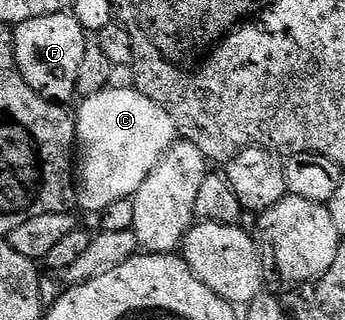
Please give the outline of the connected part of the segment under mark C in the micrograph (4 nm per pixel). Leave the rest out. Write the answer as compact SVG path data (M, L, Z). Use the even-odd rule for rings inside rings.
M109 86L96 95L89 95L83 100L80 112L75 112L76 121L76 145L78 152L78 170L74 175L76 188L76 203L84 211L101 213L123 199L131 199L136 191L150 177L154 165L167 153L178 139L176 122L150 97L146 97L141 91L128 87Z

